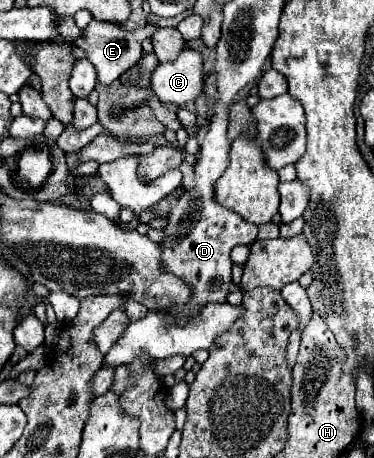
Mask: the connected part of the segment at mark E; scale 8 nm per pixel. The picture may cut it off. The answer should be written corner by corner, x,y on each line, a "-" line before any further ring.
92,19
90,25
82,31
82,37
76,39
76,47
84,49
86,51
86,57
88,61
94,65
96,73
98,73
98,83
102,85
112,85
122,73
126,73
130,67
134,67
144,51
142,51
142,43
144,39
148,39
152,33
154,33
156,27
152,25
146,25
142,29
136,29
136,31
126,31
122,29
120,25
114,25
114,23
104,23
104,21
96,21

